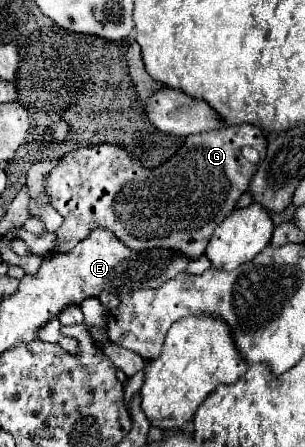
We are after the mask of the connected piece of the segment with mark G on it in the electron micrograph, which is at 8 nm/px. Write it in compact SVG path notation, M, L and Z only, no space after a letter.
M237 124L205 134L187 136L179 152L163 166L153 170L135 164L135 160L121 146L115 144L97 144L73 150L61 158L61 162L51 170L47 178L47 194L51 198L51 206L63 216L63 224L55 232L55 252L63 254L67 250L73 250L83 238L89 236L91 230L105 228L111 230L125 246L135 252L145 252L151 248L171 248L195 260L205 254L213 230L225 216L233 212L237 200L247 190L253 174L265 158L265 148L267 138L261 134L259 128L251 124Z

